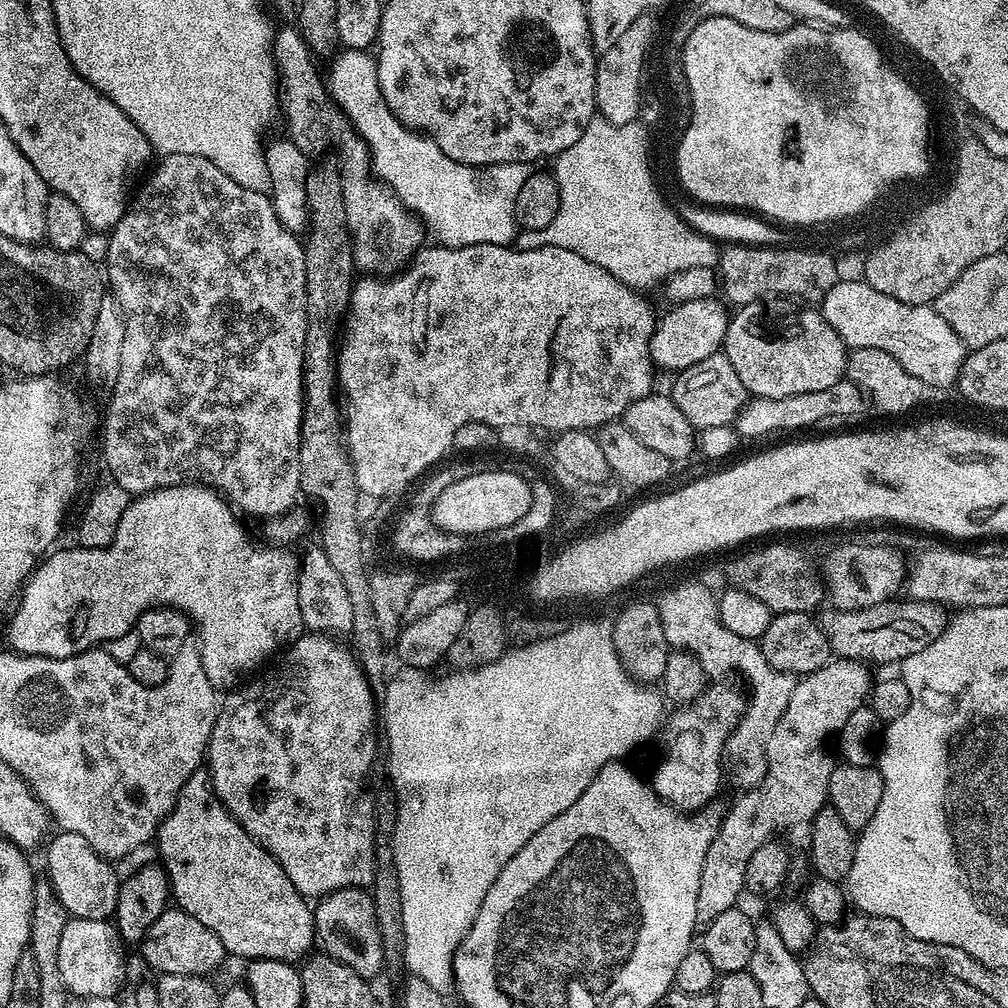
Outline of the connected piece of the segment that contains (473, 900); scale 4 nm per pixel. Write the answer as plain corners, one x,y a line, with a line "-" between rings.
588,618
588,628
578,628
573,623
571,626
565,627
562,633
556,636
556,640
548,639
548,644
536,644
536,648
524,648
524,652
516,652
516,656
508,656
508,660
504,660
504,664
495,660
489,664
481,664
478,668
452,670
449,673
449,676
444,676
441,680
427,680
424,677
427,675
421,669
404,666
389,679
388,687
382,693
382,734
388,740
386,749
388,776
392,779
393,790
396,791
396,825
392,828
392,860
396,863
396,884
400,887
400,924
404,927
404,960
408,963
409,969
407,971
411,975
422,978
422,982
434,986
434,990
438,990
441,994
448,994
448,991
454,988
454,957
460,943
471,933
468,931
474,928
476,916
481,913
486,894
490,890
490,886
494,886
494,878
498,878
498,874
502,874
502,866
506,866
506,862
510,862
510,858
514,858
514,854
518,854
518,850
522,850
522,846
526,846
526,842
530,842
530,838
534,838
534,834
538,834
538,830
542,830
542,826
546,826
546,822
550,822
550,818
558,818
558,814
562,814
562,810
570,810
570,806
574,806
574,802
578,802
582,790
586,790
586,786
590,786
590,782
600,773
602,768
628,758
624,756
630,755
635,748
642,747
655,732
657,735
666,720
666,711
664,712
666,701
663,695
657,689
656,692
652,689
655,687
649,686
630,675
624,666
624,661
616,653
616,644
608,644
608,632
604,632
604,628
596,628
596,618

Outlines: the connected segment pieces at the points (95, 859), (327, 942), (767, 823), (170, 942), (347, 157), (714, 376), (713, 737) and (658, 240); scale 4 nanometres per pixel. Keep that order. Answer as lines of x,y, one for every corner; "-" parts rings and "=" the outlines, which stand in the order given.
63,830
57,833
56,837
53,835
47,841
49,844
46,879
52,884
58,902
72,918
106,920
115,917
122,880
121,877
116,877
116,872
112,869
115,868
113,861
98,855
94,846
90,846
90,842
82,838
82,834
=
343,888
332,892
315,905
316,940
327,955
341,960
363,980
374,978
384,968
384,940
380,937
380,920
376,917
376,904
362,888
=
833,658
826,666
822,666
809,676
797,679
794,694
790,694
790,702
786,702
786,710
782,718
778,718
778,726
774,726
774,734
770,734
766,755
768,769
759,788
745,791
736,800
736,805
729,810
720,821
714,842
710,850
706,850
706,862
702,862
702,883
698,890
698,906
696,918
701,925
707,926
724,911
737,907
740,892
745,891
744,875
746,862
750,862
754,850
767,840
777,835
776,828
788,828
791,824
810,822
829,803
828,787
834,767
834,760
828,757
824,743
835,737
846,726
846,718
854,714
869,699
874,676
871,676
869,665
859,660
=
175,906
165,907
164,912
150,926
142,941
144,960
160,974
182,974
183,976
207,977
226,959
222,942
210,929
202,926
198,918
186,914
=
289,26
289,28
284,28
275,33
272,37
272,57
276,59
276,75
278,77
278,104
282,109
282,120
288,123
288,132
286,132
287,139
292,140
298,146
298,150
302,150
309,158
319,157
321,154
319,152
324,152
327,148
336,147
335,155
338,157
338,163
340,166
340,178
344,186
344,210
346,212
346,222
348,223
348,234
352,241
352,263
357,269
361,268
361,273
371,274
377,278
387,278
400,271
401,268
407,265
408,261
416,255
417,250
422,247
422,240
420,240
420,228
422,232
422,224
419,219
413,213
409,212
406,205
399,200
399,198
393,194
391,188
380,183
376,179
372,170
372,157
368,154
368,147
364,145
364,141
356,135
356,129
348,123
347,116
340,111
339,107
330,99
329,89
326,87
325,81
322,76
316,73
316,68
312,65
312,59
314,59
313,53
310,51
307,42
305,42
303,36
300,35
299,31
295,27
=
717,354
684,369
675,377
670,389
672,401
682,410
682,414
692,424
693,429
703,430
710,426
723,428
735,425
736,417
744,410
750,397
742,378
730,366
723,354
=
705,691
704,695
695,704
689,704
676,710
676,713
667,717
662,728
664,736
664,761
656,768
656,773
650,776
653,790
672,807
685,814
695,814
707,809
708,804
720,792
720,772
722,776
722,761
725,759
724,743
728,735
735,730
736,724
744,714
745,697
736,692
727,696
724,692
=
601,121
592,124
592,127
586,126
582,138
555,157
554,164
560,191
558,214
554,214
554,222
540,232
521,231
519,247
540,248
549,244
574,250
574,254
582,254
586,262
602,266
602,270
637,290
644,289
646,284
659,285
674,274
694,266
710,268
717,263
717,241
696,232
678,213
667,210
657,200
656,192
649,185
648,172
645,172
644,136
640,136
640,128
613,128

